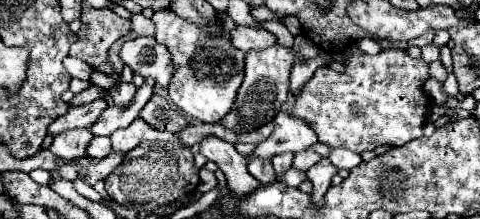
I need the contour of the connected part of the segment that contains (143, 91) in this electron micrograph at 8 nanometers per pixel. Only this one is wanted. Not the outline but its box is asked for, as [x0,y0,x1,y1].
[91,79,155,137]

